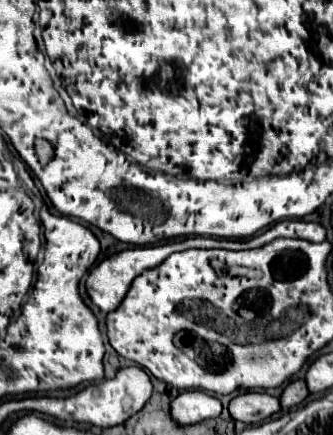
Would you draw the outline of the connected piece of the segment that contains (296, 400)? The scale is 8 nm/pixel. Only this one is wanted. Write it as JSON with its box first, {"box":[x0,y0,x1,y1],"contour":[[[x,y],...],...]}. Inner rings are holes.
{"box":[281,380,309,408],"contour":[[[293,380],[281,394],[281,406],[283,408],[293,408],[297,404],[301,404],[305,398],[309,396],[309,388],[305,384],[305,380]]]}

